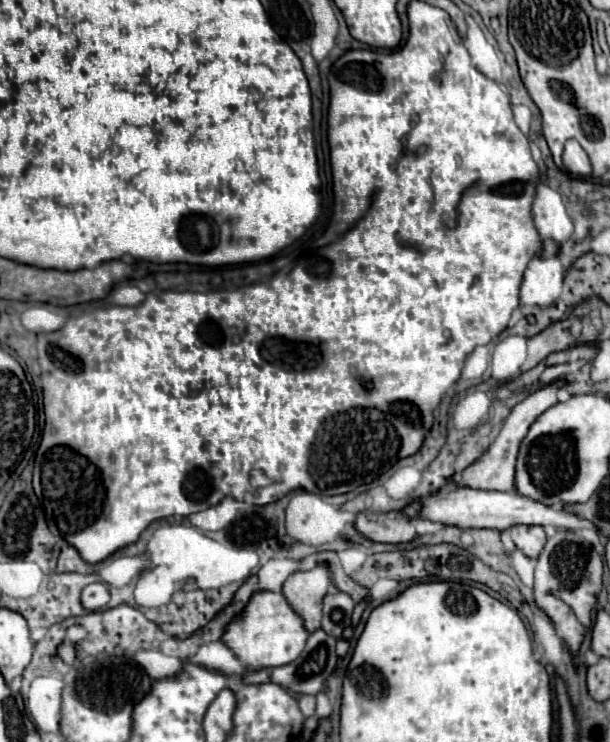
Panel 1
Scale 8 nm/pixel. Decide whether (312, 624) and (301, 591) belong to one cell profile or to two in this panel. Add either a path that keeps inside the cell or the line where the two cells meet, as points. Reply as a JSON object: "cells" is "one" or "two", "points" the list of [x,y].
{"cells":"one","points":[[307,608]]}

